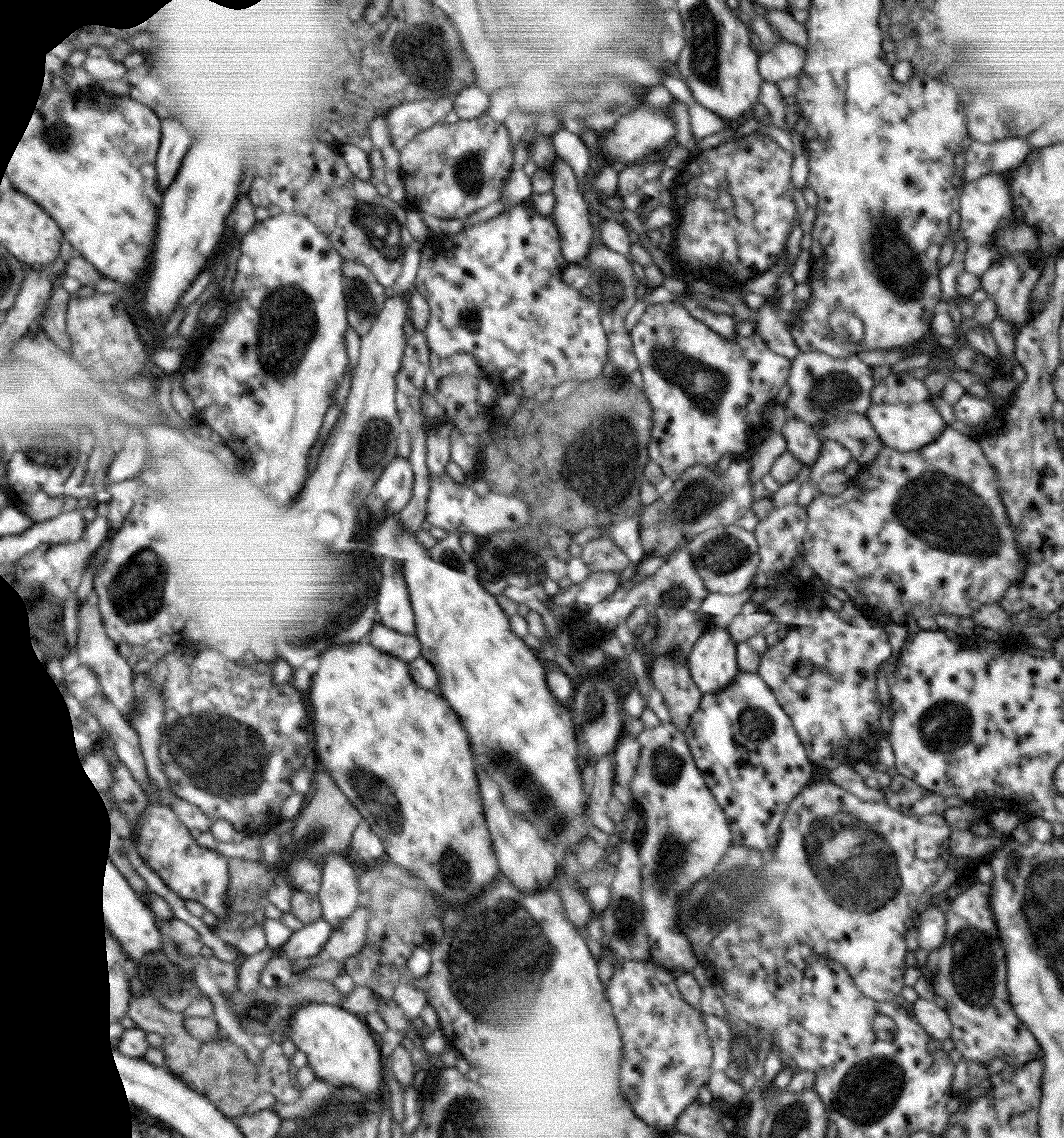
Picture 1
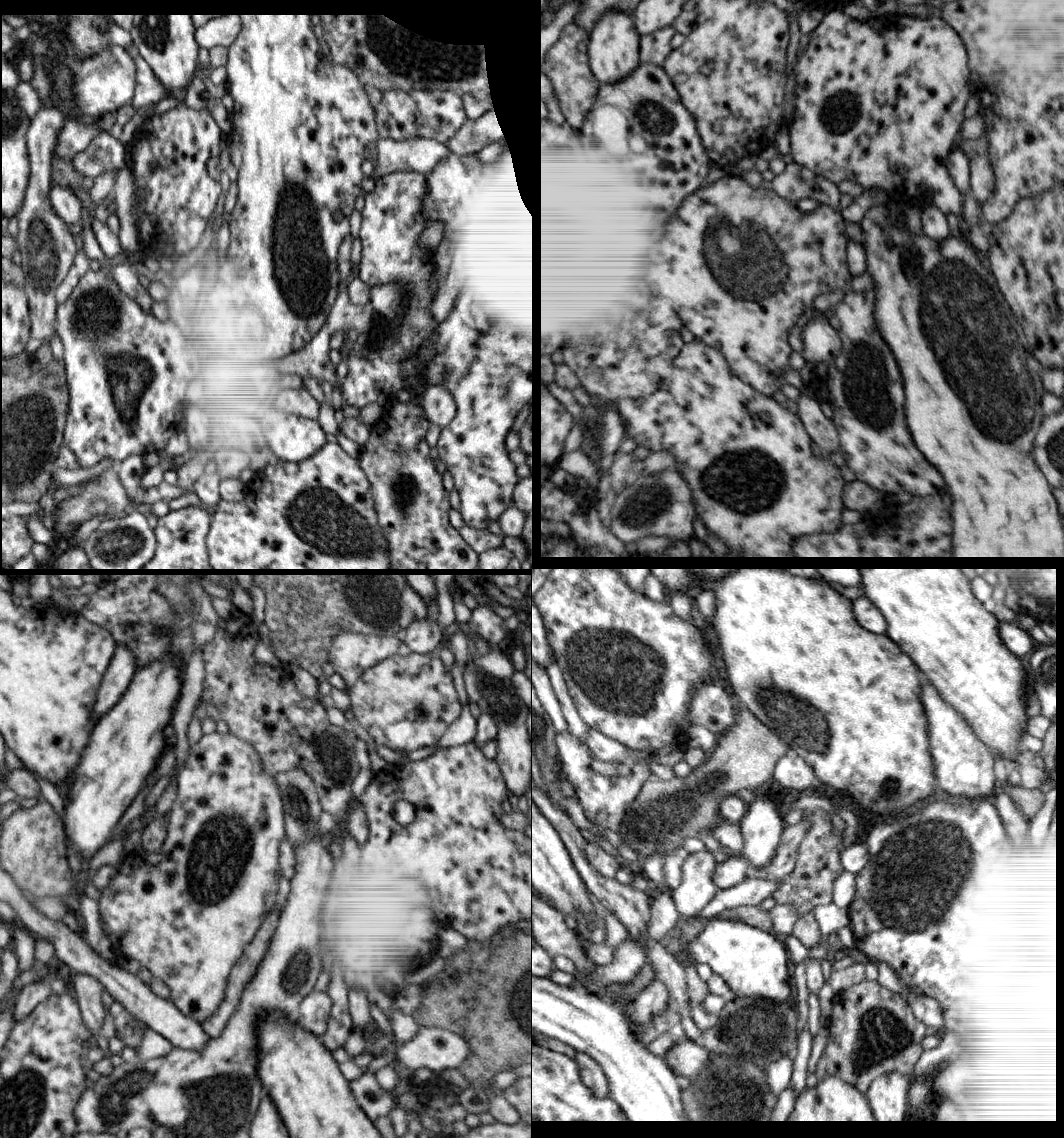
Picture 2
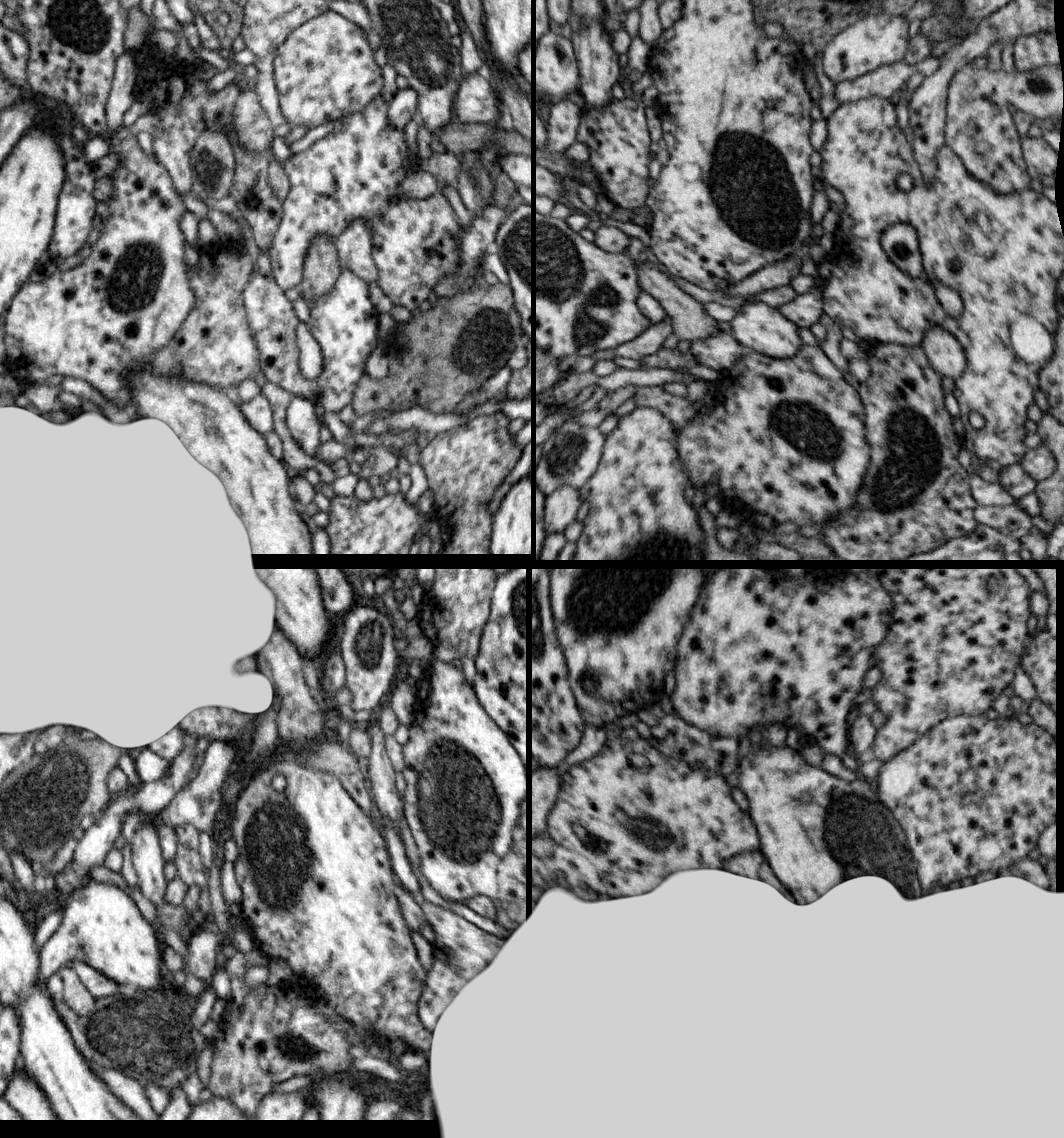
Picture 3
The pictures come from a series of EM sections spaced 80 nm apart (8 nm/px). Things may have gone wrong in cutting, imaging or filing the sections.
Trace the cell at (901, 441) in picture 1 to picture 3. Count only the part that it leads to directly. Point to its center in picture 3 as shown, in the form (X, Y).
(764, 330)

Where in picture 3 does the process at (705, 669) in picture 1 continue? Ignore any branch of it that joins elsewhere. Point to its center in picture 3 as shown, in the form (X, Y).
(516, 533)

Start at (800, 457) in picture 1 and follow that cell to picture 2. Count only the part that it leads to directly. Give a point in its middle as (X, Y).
(198, 427)

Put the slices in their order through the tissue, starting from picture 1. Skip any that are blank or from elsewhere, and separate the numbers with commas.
1, 2, 3

